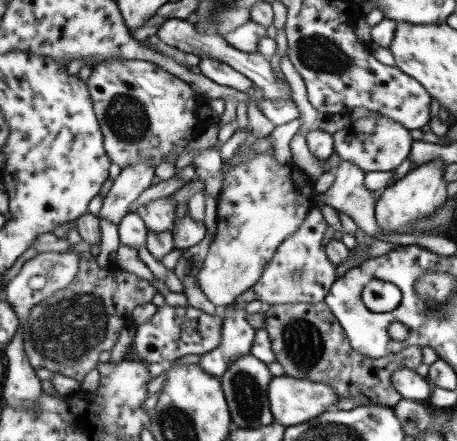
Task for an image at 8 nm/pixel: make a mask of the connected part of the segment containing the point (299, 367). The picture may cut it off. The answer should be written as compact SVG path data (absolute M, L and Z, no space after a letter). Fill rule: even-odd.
M324 302L271 305L265 315L271 349L277 363L283 366L284 375L330 385L337 394L338 410L351 410L361 405L397 406L403 397L392 384L393 372L399 368L415 370L422 364L419 346L407 346L399 353L379 359L355 351L336 315Z

